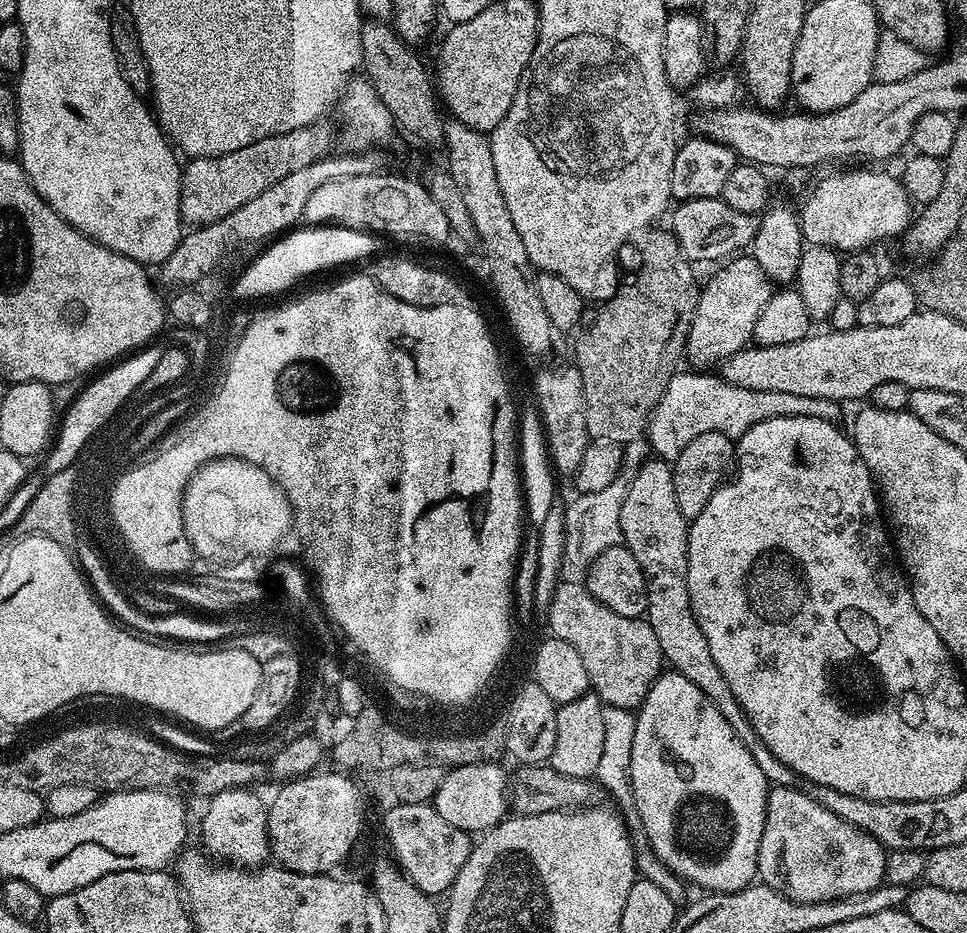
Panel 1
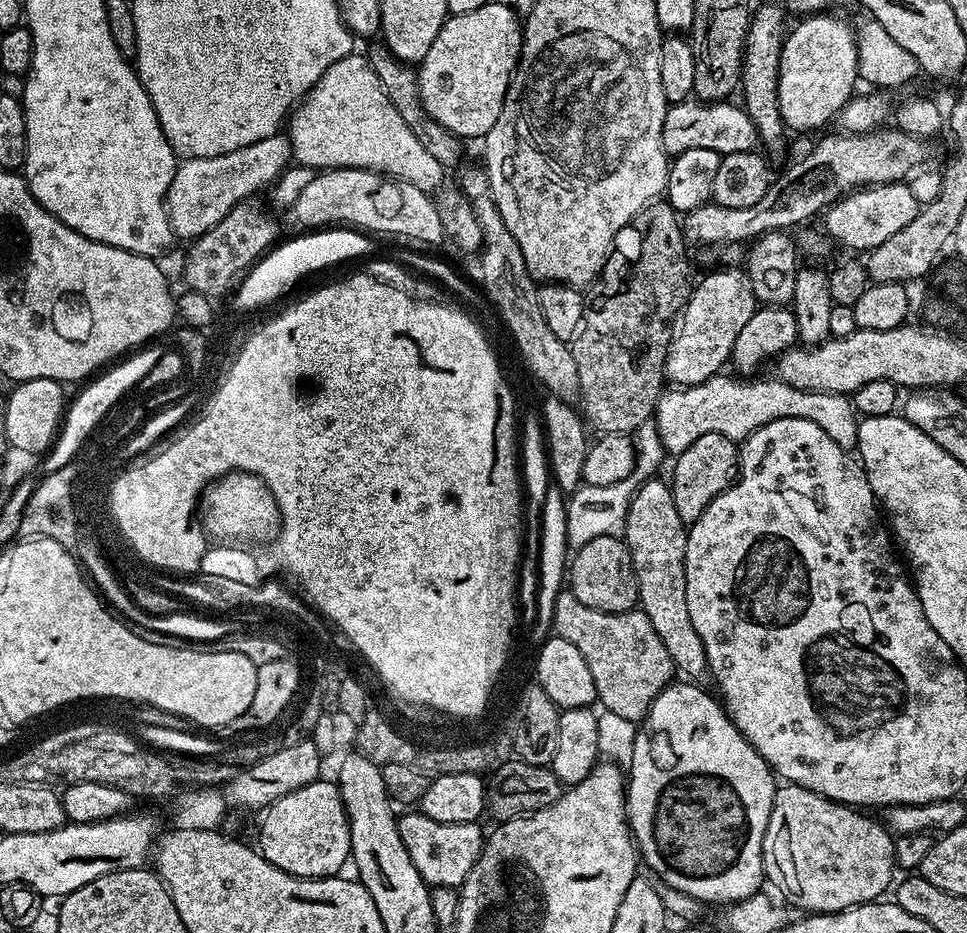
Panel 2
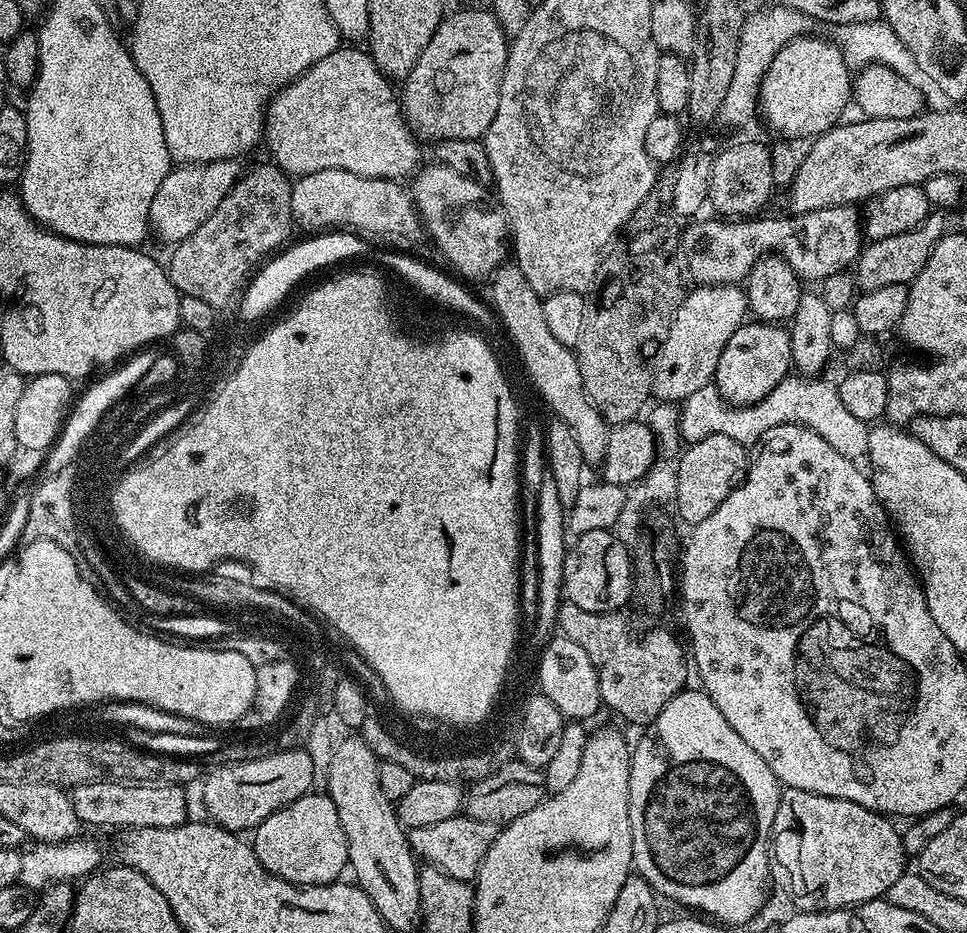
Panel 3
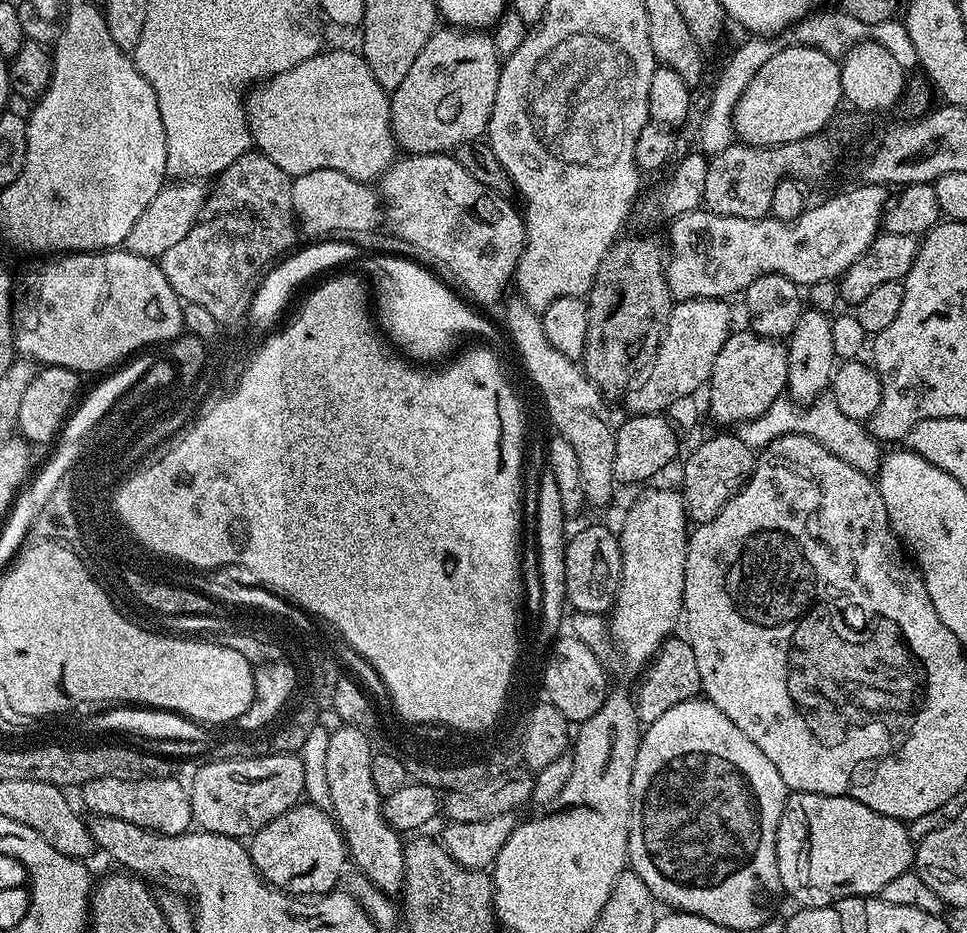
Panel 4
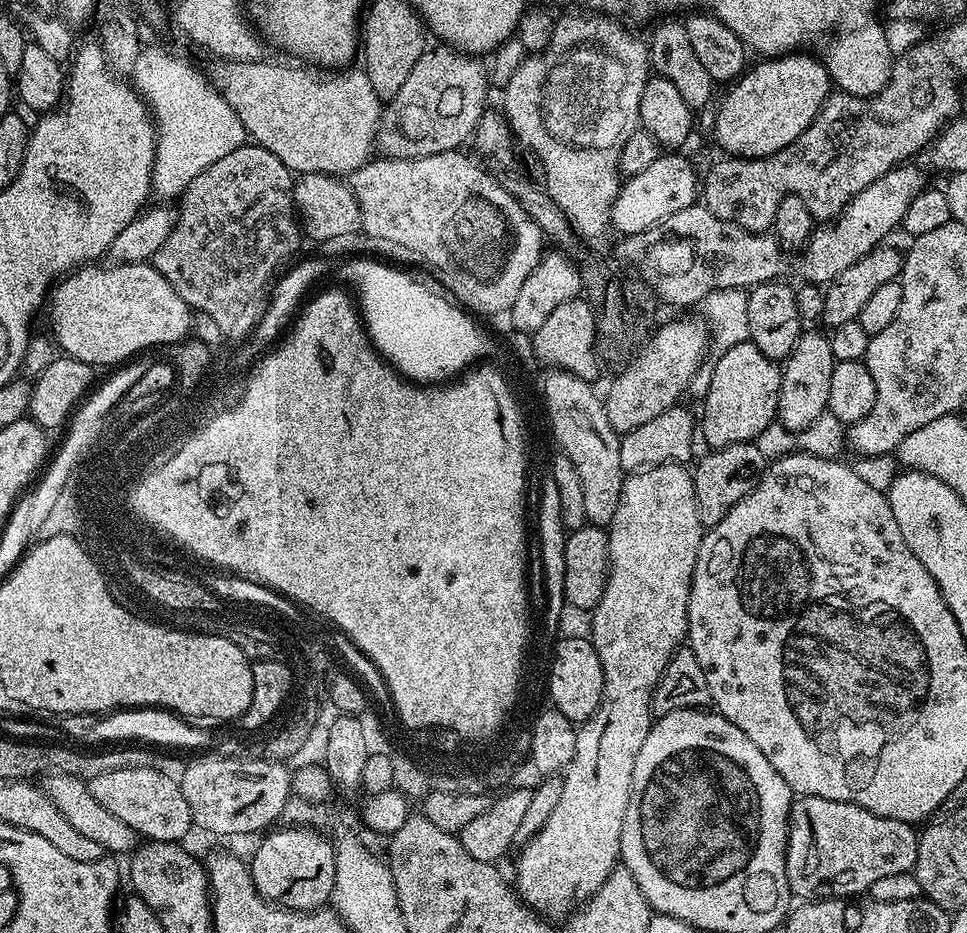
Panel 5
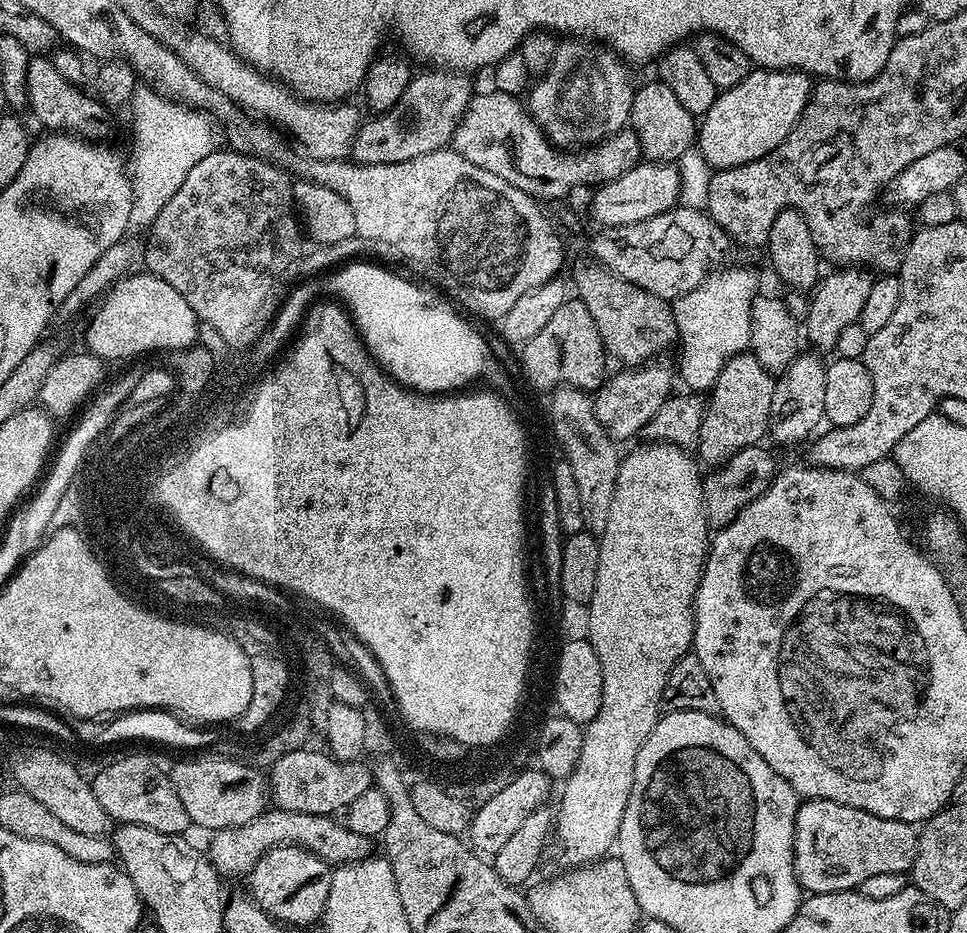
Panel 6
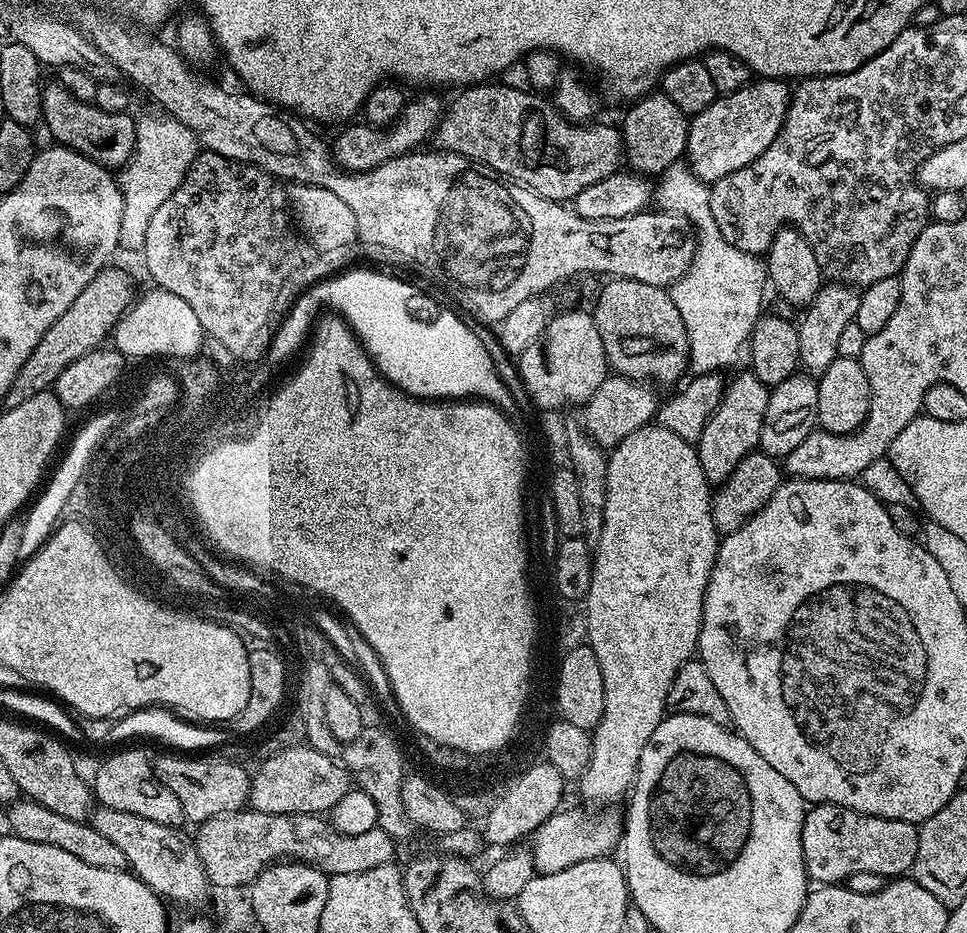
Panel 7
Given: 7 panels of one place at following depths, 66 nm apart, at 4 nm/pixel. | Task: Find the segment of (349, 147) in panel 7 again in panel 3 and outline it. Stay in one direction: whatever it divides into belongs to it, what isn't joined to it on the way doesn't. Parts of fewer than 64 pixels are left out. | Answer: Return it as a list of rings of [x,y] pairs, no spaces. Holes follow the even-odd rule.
[[[464,8],[461,12],[449,11],[441,20],[434,38],[426,42],[426,50],[414,62],[410,74],[402,81],[400,107],[404,122],[421,141],[479,140],[487,132],[494,114],[498,114],[498,94],[502,90],[502,74],[508,61],[510,38],[502,30],[495,14],[480,8]]]

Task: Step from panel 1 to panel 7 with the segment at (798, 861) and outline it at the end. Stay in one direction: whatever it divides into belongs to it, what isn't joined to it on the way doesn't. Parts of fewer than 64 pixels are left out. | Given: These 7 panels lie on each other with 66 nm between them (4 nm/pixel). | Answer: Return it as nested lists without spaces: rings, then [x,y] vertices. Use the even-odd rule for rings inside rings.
[[[817,804],[804,813],[802,854],[805,870],[820,886],[839,885],[850,874],[900,878],[912,871],[914,854],[918,854],[918,828],[910,822],[858,814],[833,804]]]

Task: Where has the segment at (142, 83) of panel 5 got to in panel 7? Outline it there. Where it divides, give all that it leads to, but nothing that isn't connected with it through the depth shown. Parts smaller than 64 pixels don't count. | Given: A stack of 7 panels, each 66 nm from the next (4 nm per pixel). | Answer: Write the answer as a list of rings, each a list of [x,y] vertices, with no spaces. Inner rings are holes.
[[[167,114],[159,115],[144,117],[141,115],[137,119],[134,154],[129,158],[127,165],[119,169],[118,172],[118,183],[120,185],[120,193],[122,194],[122,202],[124,203],[122,206],[120,248],[124,250],[126,248],[143,249],[144,243],[146,242],[146,226],[150,222],[154,210],[158,210],[158,206],[162,206],[162,202],[166,202],[166,198],[170,198],[170,194],[174,194],[174,190],[178,190],[182,178],[188,173],[190,166],[194,163],[198,155],[196,135],[174,117]]]

